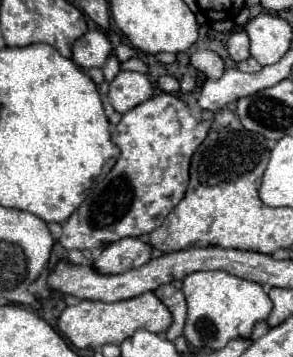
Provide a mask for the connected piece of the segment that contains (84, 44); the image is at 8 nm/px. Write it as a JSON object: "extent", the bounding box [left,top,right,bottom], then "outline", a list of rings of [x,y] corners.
{"extent":[73,30,111,68],"outline":[[[91,30],[73,42],[73,62],[83,68],[101,68],[111,52],[111,44],[101,30]]]}

